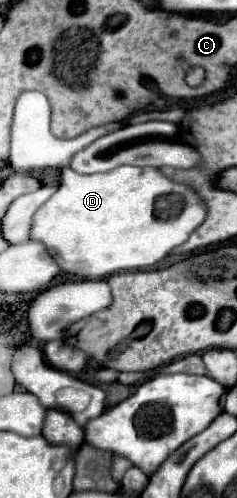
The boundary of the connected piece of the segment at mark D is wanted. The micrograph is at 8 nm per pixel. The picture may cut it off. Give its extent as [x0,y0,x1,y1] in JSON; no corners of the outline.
[30,166,206,280]

